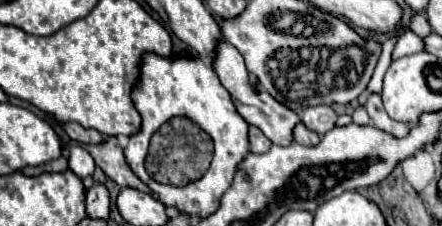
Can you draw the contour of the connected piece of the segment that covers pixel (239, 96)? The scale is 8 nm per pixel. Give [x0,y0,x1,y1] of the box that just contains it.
[212,39,300,145]

